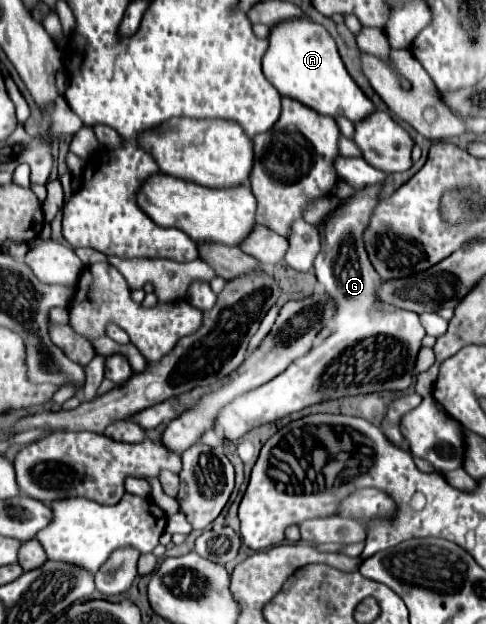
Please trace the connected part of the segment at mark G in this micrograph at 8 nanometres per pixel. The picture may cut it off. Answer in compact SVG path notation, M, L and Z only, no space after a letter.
M373 185L373 189L355 193L347 205L335 209L319 223L321 253L315 261L315 275L335 305L335 327L331 335L307 355L293 361L281 375L221 409L217 427L223 429L225 439L237 439L253 427L277 421L323 401L379 391L405 391L413 385L415 361L425 329L417 313L379 299L381 277L369 263L361 241L361 231L365 223L369 223L369 213L373 205L377 205L381 187L383 185Z

